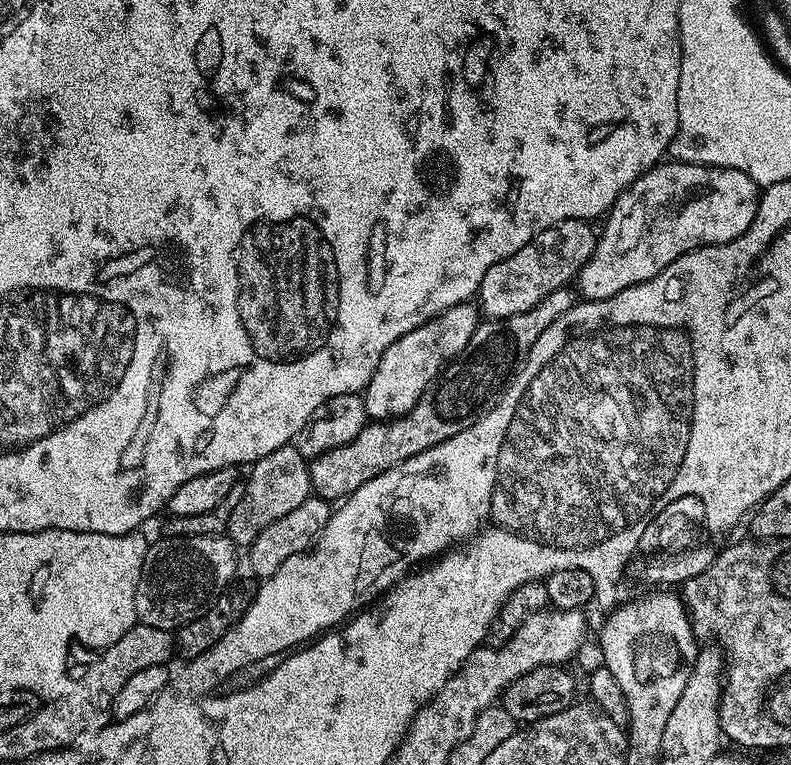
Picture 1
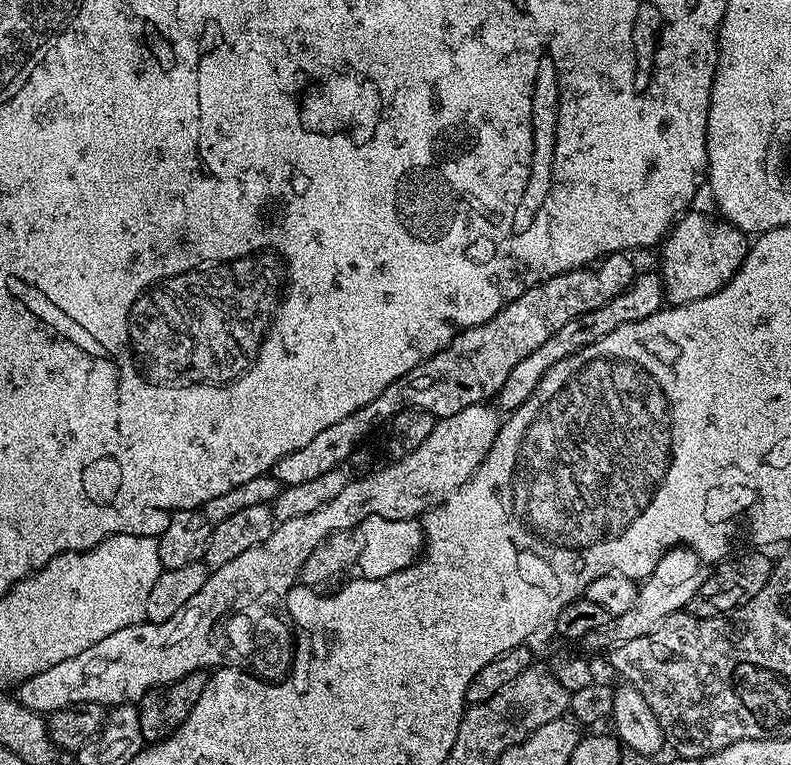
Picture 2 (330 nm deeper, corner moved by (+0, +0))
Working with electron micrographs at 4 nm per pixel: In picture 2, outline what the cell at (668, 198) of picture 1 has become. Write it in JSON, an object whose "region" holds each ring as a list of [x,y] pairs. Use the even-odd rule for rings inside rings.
{"region":[[[696,211],[685,212],[672,225],[671,232],[664,237],[659,249],[658,271],[664,283],[664,298],[669,305],[698,302],[698,298],[717,292],[731,280],[738,266],[742,266],[750,247],[749,237],[739,228],[723,218],[703,216]]]}

